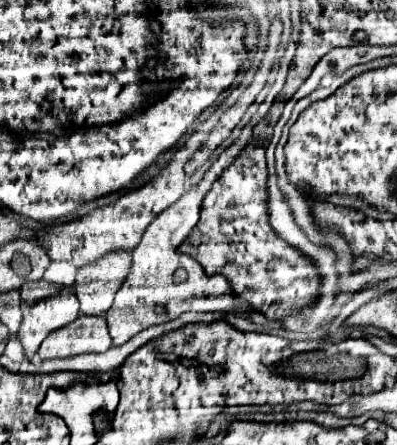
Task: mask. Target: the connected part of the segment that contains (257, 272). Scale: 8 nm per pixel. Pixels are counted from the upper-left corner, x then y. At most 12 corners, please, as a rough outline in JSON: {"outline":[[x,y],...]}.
{"outline":[[264,147],[206,193],[184,239],[268,319],[308,317],[316,263],[270,227]]}

